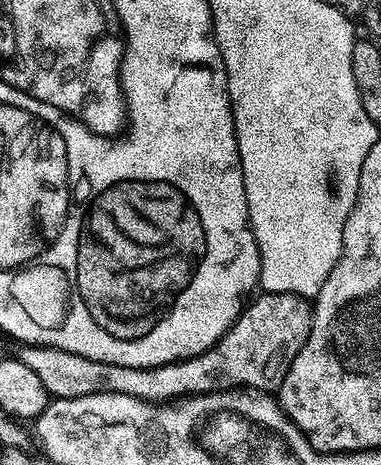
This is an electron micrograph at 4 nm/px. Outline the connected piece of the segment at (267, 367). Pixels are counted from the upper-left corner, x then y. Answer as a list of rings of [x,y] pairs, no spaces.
[[[262,292],[260,296],[254,296],[242,308],[237,322],[221,336],[216,345],[198,357],[188,357],[186,361],[172,361],[170,365],[152,365],[150,369],[140,369],[87,359],[50,345],[28,344],[19,353],[19,359],[27,363],[31,371],[35,371],[53,399],[118,393],[144,401],[168,403],[182,397],[193,397],[196,393],[223,393],[238,387],[250,391],[277,391],[287,371],[291,371],[295,355],[303,351],[307,335],[311,335],[314,306],[294,293]]]

